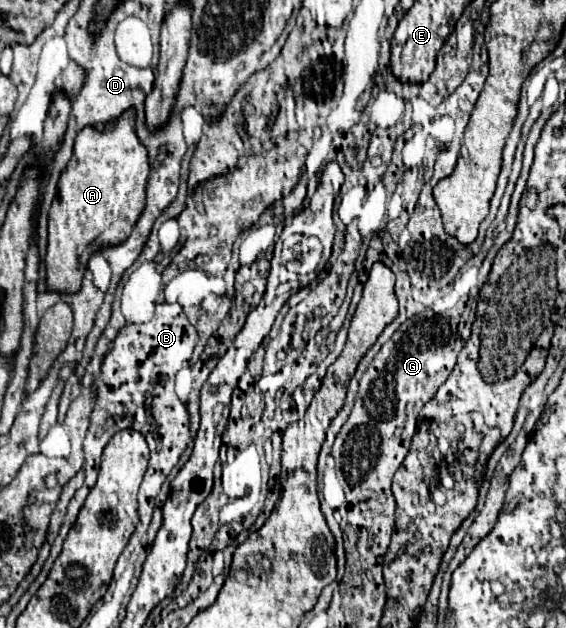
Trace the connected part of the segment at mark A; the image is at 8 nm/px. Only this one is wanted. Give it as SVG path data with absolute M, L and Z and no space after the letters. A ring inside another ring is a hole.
M126 111L106 129L86 127L78 133L74 155L60 177L58 197L48 215L48 253L44 259L48 291L78 291L90 257L130 237L146 205L148 173L146 149L134 133L134 111Z

